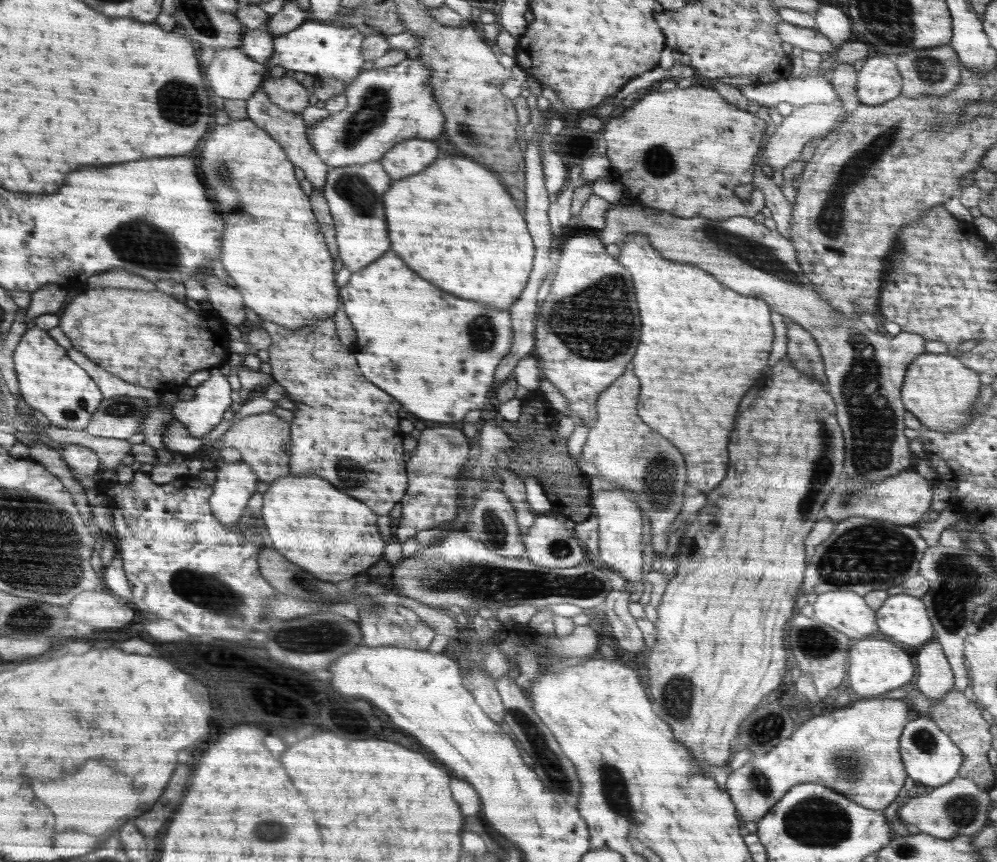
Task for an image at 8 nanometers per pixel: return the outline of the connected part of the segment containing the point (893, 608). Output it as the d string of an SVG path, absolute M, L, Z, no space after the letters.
M911 594L889 595L882 606L876 611L877 624L881 632L887 636L892 636L898 642L904 642L910 646L923 646L926 642L936 636L932 620L929 618L928 608L924 599Z

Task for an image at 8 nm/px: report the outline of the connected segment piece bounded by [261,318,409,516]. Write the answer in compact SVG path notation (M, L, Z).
M332 318L303 326L301 330L283 328L266 319L261 319L261 322L261 328L271 338L271 348L267 349L270 375L286 389L288 398L302 407L293 412L294 418L290 425L290 474L318 474L328 482L334 482L338 490L346 490L350 496L354 494L354 499L360 499L378 514L389 515L394 505L401 502L406 484L409 484L409 480L406 480L407 470L404 470L404 432L400 432L398 426L398 410L402 408L400 402L368 382L369 379L358 368L354 356L340 344Z

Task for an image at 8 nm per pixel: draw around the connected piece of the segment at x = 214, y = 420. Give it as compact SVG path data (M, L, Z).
M216 367L211 378L196 388L194 398L181 400L176 391L169 390L163 392L162 400L174 403L176 419L185 423L194 437L203 439L224 422L224 414L234 404L232 394L229 376Z

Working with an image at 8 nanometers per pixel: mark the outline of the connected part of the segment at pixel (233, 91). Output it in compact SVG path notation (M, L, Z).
M216 49L212 63L207 66L207 80L217 98L246 100L256 93L264 78L264 65L240 49Z

